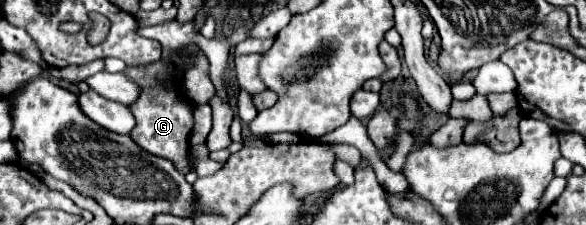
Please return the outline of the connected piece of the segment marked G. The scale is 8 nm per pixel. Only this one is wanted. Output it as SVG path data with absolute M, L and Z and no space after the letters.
M181 53L179 55L179 63L177 63L177 59L173 59L169 63L155 61L155 63L147 63L147 65L129 65L125 69L125 75L141 87L141 95L131 105L131 113L137 119L133 131L129 133L131 139L141 149L145 149L147 153L153 153L157 157L165 157L165 159L173 161L175 169L179 173L183 173L183 175L191 171L191 161L189 161L189 133L191 133L191 129L195 125L193 103L189 103L189 99L183 99L179 89L169 89L169 87L161 85L159 75L163 73L169 81L177 83L177 71L179 69L185 71L191 65L193 65L193 55L191 53Z

